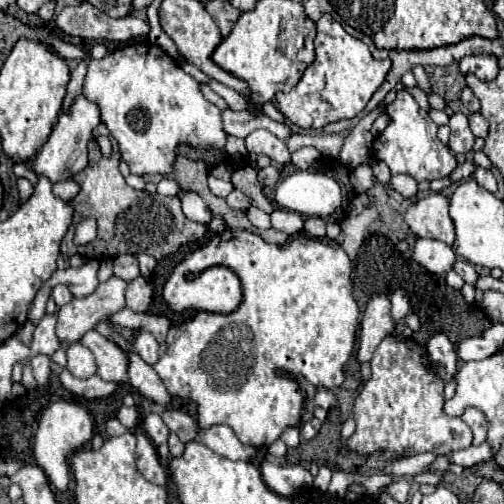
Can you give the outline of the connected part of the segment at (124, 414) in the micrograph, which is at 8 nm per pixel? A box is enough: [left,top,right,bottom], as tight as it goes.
[117,407,139,429]

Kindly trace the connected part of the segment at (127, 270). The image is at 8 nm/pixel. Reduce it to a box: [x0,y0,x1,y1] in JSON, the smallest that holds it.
[113,255,139,281]

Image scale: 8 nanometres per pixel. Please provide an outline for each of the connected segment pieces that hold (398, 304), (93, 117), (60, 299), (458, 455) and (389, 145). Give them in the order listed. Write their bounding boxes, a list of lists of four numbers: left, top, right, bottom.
[[391,291,409,323],[33,95,99,183],[53,285,73,307],[447,441,495,467],[373,91,455,181]]

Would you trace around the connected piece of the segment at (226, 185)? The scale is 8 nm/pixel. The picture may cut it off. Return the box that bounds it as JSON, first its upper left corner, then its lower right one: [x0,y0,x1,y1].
[209,175,233,197]

